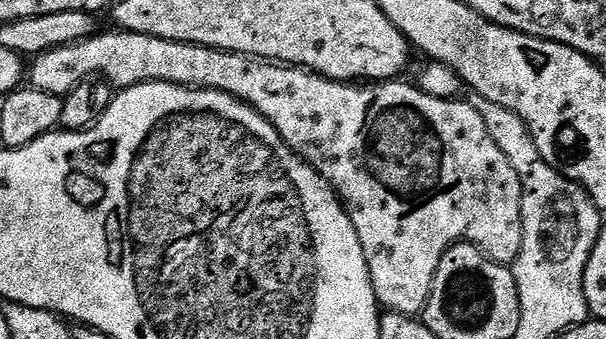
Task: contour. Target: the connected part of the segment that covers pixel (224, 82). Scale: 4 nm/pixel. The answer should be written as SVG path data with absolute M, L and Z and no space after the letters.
M120 29L112 30L102 30L100 33L92 35L90 39L56 47L36 56L27 67L27 79L32 90L64 97L69 95L71 89L75 89L75 85L79 85L84 79L100 77L106 83L112 83L117 89L134 87L140 83L174 83L180 87L205 87L208 91L222 91L237 99L242 99L244 103L256 109L281 134L282 141L300 159L310 163L331 184L333 191L341 200L341 204L345 206L345 212L351 217L351 225L355 225L355 233L359 233L359 245L363 245L363 257L367 257L367 269L371 273L371 285L375 289L375 297L386 312L394 315L420 316L427 305L427 297L431 293L433 278L439 269L439 261L443 257L443 253L447 253L447 249L457 243L473 243L488 259L494 259L497 263L512 265L519 257L523 245L523 193L525 190L521 187L519 173L515 173L511 161L507 161L507 157L503 157L503 149L499 149L499 145L495 145L491 133L487 133L487 125L483 125L483 117L479 117L479 113L475 113L475 109L468 101L462 101L460 98L431 97L427 93L423 93L420 87L412 82L409 84L401 83L405 81L377 81L372 85L350 85L339 83L336 79L325 79L322 75L315 75L312 71L306 71L299 67L271 63L268 59L254 59L251 55L237 55L234 51L220 51L194 43L180 43L174 39L160 39Z

